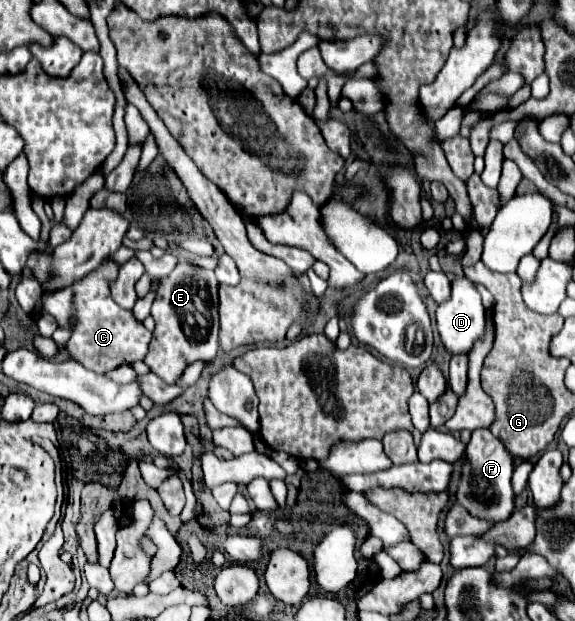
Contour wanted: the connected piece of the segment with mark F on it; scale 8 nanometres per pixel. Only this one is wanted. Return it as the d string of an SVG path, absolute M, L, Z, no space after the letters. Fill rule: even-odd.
M488 429L472 431L472 439L466 445L466 459L460 469L460 483L456 489L456 503L466 507L470 515L476 519L484 519L490 523L500 523L510 519L514 513L514 489L512 489L512 471L514 457L506 451L504 443L494 437Z

